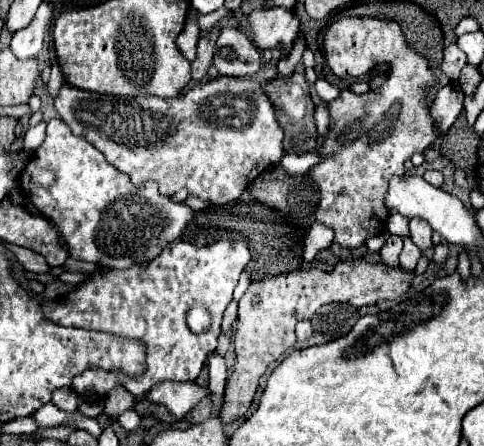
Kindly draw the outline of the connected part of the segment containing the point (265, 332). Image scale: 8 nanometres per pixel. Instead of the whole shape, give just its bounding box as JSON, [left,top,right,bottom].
[220,259,414,423]

